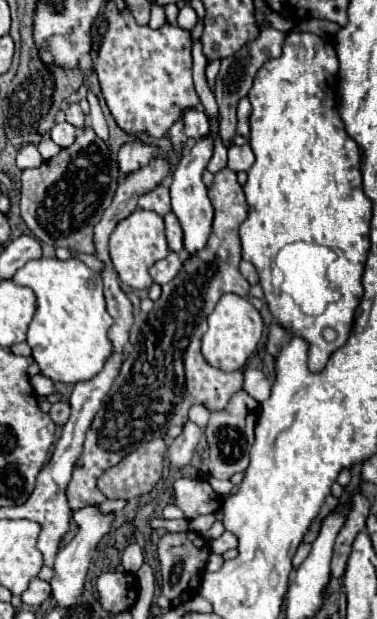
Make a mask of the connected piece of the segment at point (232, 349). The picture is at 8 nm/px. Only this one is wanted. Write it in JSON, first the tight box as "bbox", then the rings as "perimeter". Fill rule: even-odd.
{"bbox":[202,294,264,372],"perimeter":[[[224,294],[218,300],[214,312],[208,316],[208,330],[202,338],[202,356],[210,366],[222,372],[240,370],[246,364],[248,356],[256,350],[262,338],[262,330],[264,330],[262,316],[246,298],[238,294]]]}

